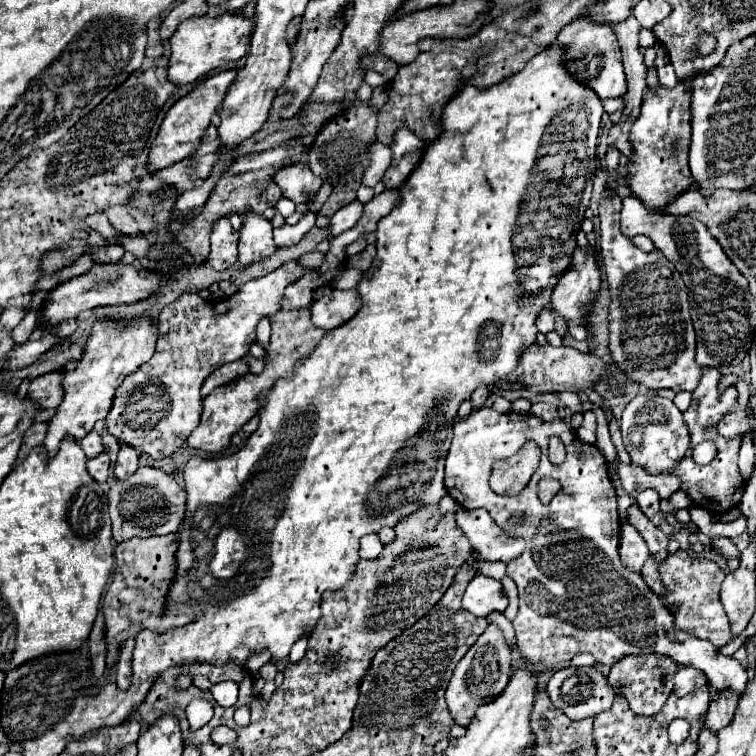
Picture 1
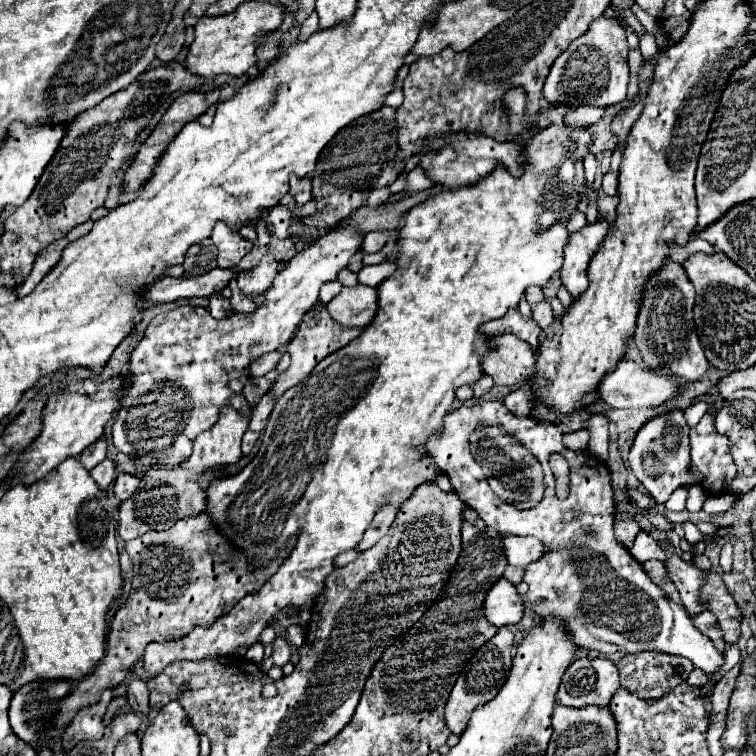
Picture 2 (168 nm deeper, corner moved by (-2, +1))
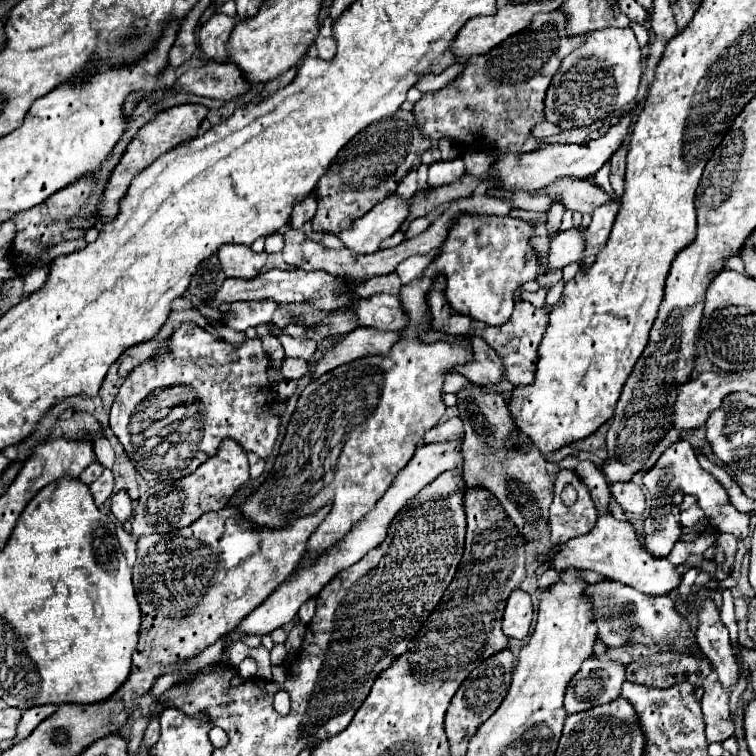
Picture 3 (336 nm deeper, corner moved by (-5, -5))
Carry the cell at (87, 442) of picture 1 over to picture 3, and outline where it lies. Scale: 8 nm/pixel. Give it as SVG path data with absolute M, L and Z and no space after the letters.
M94 460L94 462L92 462L92 464L90 464L90 466L88 466L80 476L78 476L78 480L80 480L80 482L84 482L84 484L88 486L90 482L94 482L94 480L102 474L102 470L104 470L104 468L102 468L102 464L98 464L98 462Z

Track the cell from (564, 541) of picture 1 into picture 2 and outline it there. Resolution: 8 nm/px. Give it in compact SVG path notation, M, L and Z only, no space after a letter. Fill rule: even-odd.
M489 400L489 402L481 402L477 406L461 406L459 410L453 410L447 414L445 420L445 430L441 434L435 434L429 442L429 454L433 456L435 464L439 470L443 470L451 484L455 494L473 510L479 512L481 520L495 528L497 532L503 534L521 534L521 536L535 536L543 542L545 552L543 556L525 566L525 574L523 574L523 582L529 584L529 592L527 592L527 604L531 608L533 614L539 616L539 620L545 618L561 618L565 624L565 630L569 632L569 636L573 638L575 646L583 648L583 650L597 650L605 656L611 654L629 654L629 652L643 652L643 650L655 650L655 652L665 652L665 654L675 654L675 656L683 656L687 660L693 662L695 668L703 670L703 672L719 672L723 666L723 654L715 648L715 644L703 636L691 622L691 618L687 616L685 608L679 604L673 604L665 592L661 588L657 588L649 576L645 574L643 566L615 540L613 536L613 522L615 522L615 500L613 500L613 490L611 490L611 474L605 466L605 462L593 454L589 454L587 450L569 450L563 446L563 432L557 424L553 422L543 422L543 420L535 420L531 416L527 418L519 418L515 414L511 414L503 402L499 400ZM479 426L495 426L501 430L507 430L507 434L515 440L519 440L543 466L543 474L545 474L545 494L541 498L541 502L529 510L517 510L515 506L503 502L499 496L495 496L495 492L489 488L487 478L481 470L481 466L475 462L475 458L471 456L471 448L469 448L469 436L471 432L475 432ZM553 452L561 452L567 460L569 460L569 496L565 500L559 500L555 494L555 476L547 466L547 458Z

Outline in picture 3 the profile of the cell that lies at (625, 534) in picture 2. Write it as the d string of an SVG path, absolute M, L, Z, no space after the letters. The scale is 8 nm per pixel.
M584 460L576 466L576 476L588 486L590 494L594 496L594 502L598 508L598 522L592 532L568 540L554 552L554 568L564 570L568 566L574 566L574 568L582 568L582 570L594 570L610 580L622 582L622 584L632 586L632 588L640 590L642 594L650 594L650 596L662 596L662 594L670 594L672 590L676 590L682 582L682 576L676 572L676 566L672 562L668 562L666 558L660 558L660 560L650 558L650 554L646 554L646 550L642 550L642 544L638 542L632 524L628 524L626 520L616 520L610 514L610 510L608 510L610 490L608 490L608 482L602 476L602 472L590 460Z

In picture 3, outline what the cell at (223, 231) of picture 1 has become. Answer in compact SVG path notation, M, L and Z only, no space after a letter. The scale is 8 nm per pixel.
M222 246L222 250L218 250L218 258L228 278L250 280L264 270L268 254L256 254L246 246Z

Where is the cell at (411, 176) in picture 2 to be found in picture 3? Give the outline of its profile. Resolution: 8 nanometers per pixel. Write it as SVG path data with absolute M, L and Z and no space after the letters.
M460 148L460 152L458 152L458 158L454 158L454 160L448 160L448 162L444 162L444 160L440 160L440 162L434 162L432 166L430 166L430 176L428 176L428 184L430 186L442 186L442 184L450 184L450 182L454 182L454 180L458 180L464 172L466 172L466 166L464 166L464 162L462 162L462 154L464 154L466 150L462 150Z

